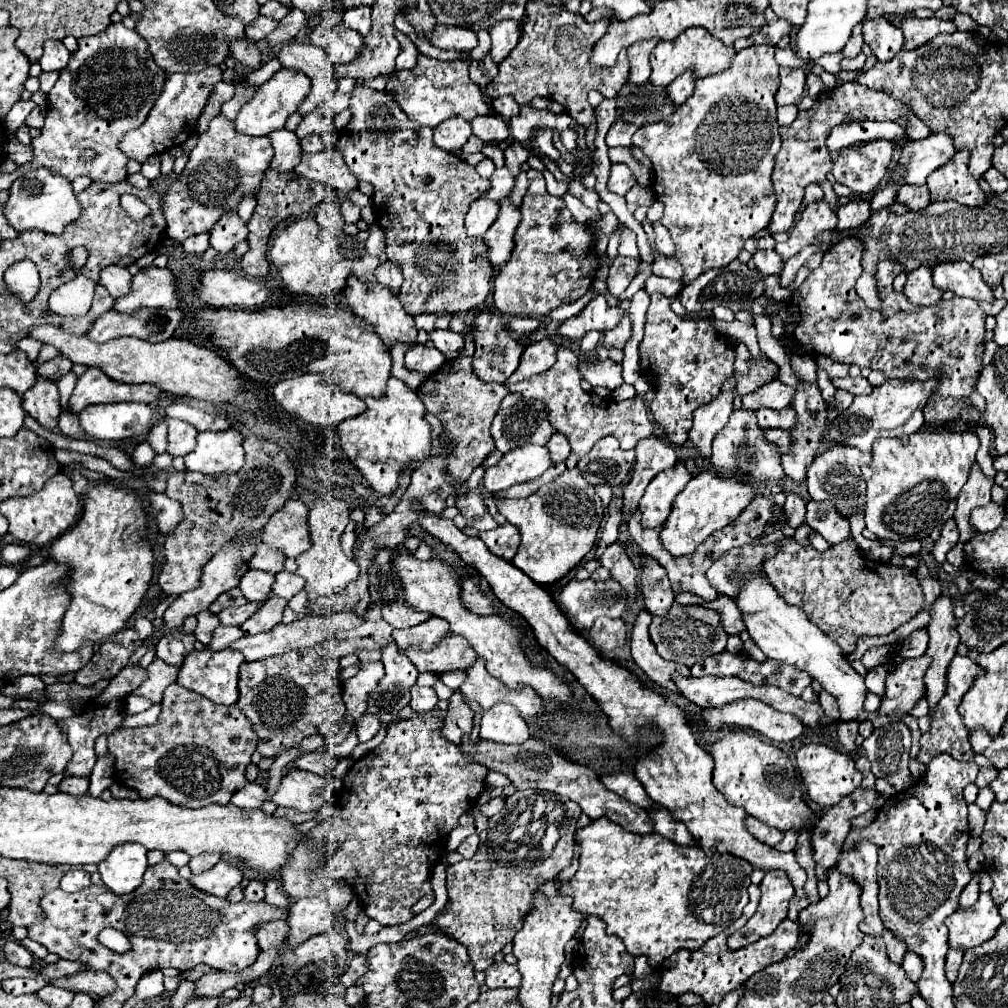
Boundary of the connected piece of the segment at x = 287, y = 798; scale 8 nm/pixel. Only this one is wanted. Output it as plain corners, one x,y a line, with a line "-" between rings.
291,769
283,777
277,793
271,797
275,805
291,807
301,813
319,811
325,805
325,801
331,799
333,799
333,789
321,775
299,769

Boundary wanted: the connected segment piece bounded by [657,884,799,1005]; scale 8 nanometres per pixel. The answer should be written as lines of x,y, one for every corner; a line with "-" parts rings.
755,884
749,885
749,905
743,911
743,917
739,921
735,921
735,925
731,929
711,937
699,951
679,949
677,953
673,953
673,957
663,961
661,967
658,968
660,983
657,989
659,989
659,993
679,997
679,995
691,991
691,993
703,997
707,1001
707,1005
717,1005
717,1003
723,1001
723,997
727,993
731,993
737,987
741,987
743,981
747,981
747,977
751,977
753,973
757,973
759,969
765,969
767,965
771,965
775,961
781,961
791,949
795,949
795,945
799,941
799,925
795,921
791,921
791,919
783,919
779,923
779,927
771,935
761,937
759,941
755,941
755,943
751,943
747,947
741,947
739,951
729,951
727,949
727,945
725,945
727,937
733,931
737,931
739,927
743,927
749,917
753,917
760,897
760,888

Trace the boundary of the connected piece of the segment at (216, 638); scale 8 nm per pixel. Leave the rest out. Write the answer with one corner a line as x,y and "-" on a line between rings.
219,625
215,631
213,631
213,637
211,637
211,643
209,643
209,649
211,651
221,651
221,649
227,649
227,645
235,639
239,639
243,635
243,631
235,625

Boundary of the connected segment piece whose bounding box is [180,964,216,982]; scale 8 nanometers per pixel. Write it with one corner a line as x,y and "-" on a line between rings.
199,964
190,970
190,974
187,976
180,975
180,982
183,981
193,981
195,982
201,975
211,973
211,971
216,971
215,969
209,967
205,964

